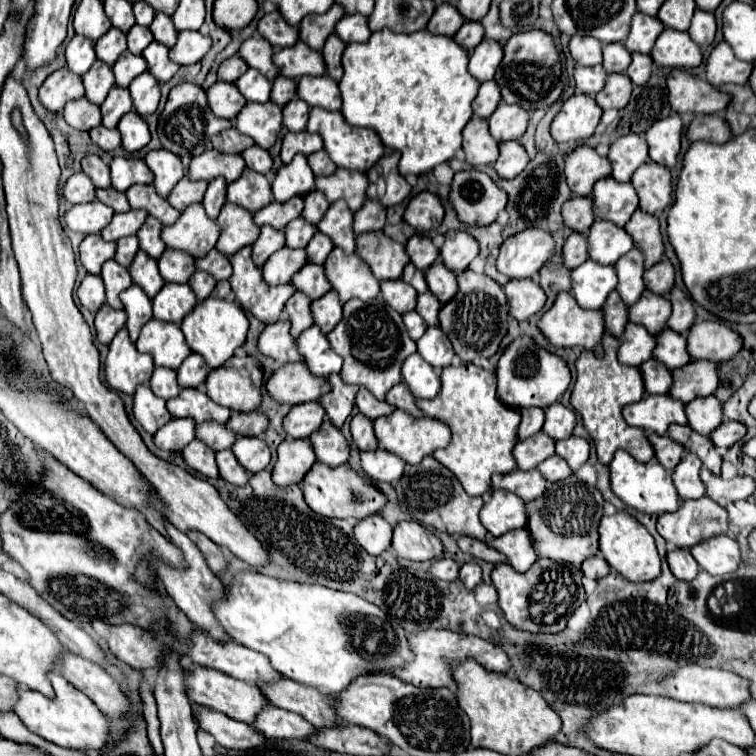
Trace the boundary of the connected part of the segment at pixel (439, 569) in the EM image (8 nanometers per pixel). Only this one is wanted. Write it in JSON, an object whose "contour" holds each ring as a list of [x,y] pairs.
{"contour":[[[446,557],[434,561],[432,567],[430,567],[430,573],[438,579],[444,579],[444,581],[458,579],[458,571],[460,571],[460,567],[452,559],[446,559]]]}

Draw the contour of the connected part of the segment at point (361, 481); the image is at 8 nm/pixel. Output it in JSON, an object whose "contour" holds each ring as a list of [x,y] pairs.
{"contour":[[[314,463],[310,471],[300,481],[300,487],[304,491],[304,499],[312,511],[316,511],[322,517],[338,517],[338,519],[364,519],[366,515],[378,513],[386,497],[362,475],[352,471],[348,465],[340,467],[326,467],[322,463]]]}

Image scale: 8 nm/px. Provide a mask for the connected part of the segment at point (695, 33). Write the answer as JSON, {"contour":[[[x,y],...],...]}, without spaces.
{"contour":[[[696,11],[692,17],[692,25],[688,29],[688,35],[692,37],[692,41],[700,47],[708,47],[714,41],[716,35],[716,19],[712,13],[704,13],[704,11]]]}

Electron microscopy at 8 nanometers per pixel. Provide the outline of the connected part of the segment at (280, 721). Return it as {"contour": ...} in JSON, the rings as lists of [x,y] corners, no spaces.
{"contour":[[[274,705],[266,707],[264,715],[258,717],[252,727],[262,731],[270,739],[298,739],[298,741],[308,741],[318,731],[300,715],[290,713],[286,709],[278,709]]]}

